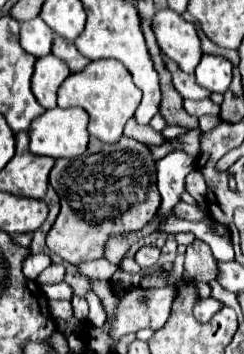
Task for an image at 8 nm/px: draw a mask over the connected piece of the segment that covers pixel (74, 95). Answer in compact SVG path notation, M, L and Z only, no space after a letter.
M94 60L84 70L72 72L70 78L66 78L66 82L62 82L62 86L58 88L58 106L84 108L90 116L88 124L90 136L108 144L116 142L122 136L124 124L134 116L140 98L142 98L140 88L136 88L130 72L118 60Z

